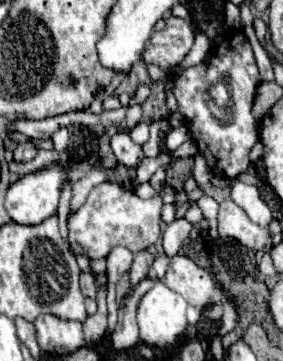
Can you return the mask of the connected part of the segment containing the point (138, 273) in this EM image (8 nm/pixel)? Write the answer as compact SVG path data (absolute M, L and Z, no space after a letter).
M143 250L143 252L139 252L139 254L135 256L133 266L131 266L131 272L129 272L129 282L131 282L131 286L135 286L135 284L139 284L143 278L147 278L147 272L149 272L151 264L153 264L153 254L151 254L149 250Z

